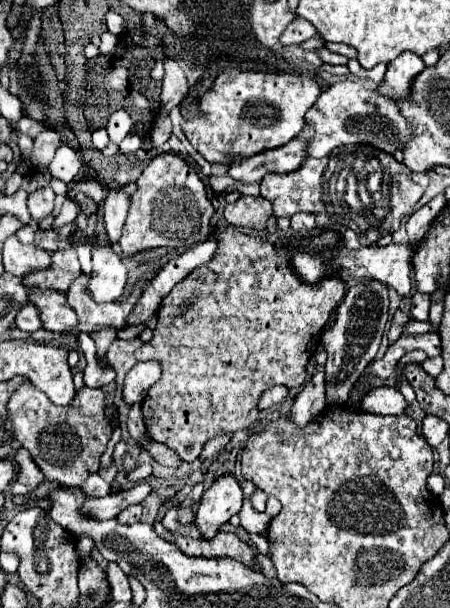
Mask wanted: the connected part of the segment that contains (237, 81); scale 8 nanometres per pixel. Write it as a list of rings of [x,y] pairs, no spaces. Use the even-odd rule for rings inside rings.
[[[227,69],[215,79],[215,87],[201,97],[201,115],[185,119],[183,131],[209,163],[229,163],[235,157],[251,157],[297,137],[303,129],[305,111],[317,101],[319,93],[317,81],[309,77]]]

